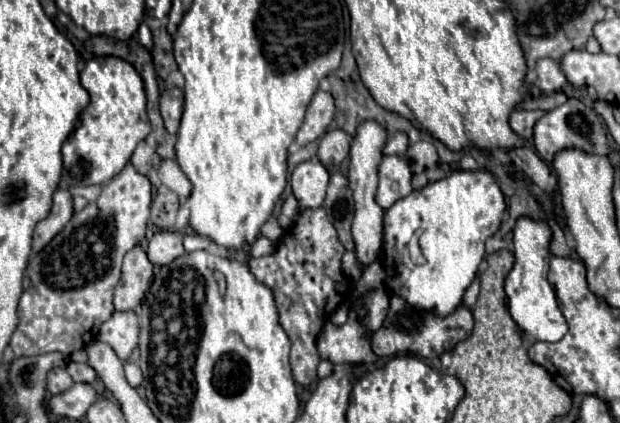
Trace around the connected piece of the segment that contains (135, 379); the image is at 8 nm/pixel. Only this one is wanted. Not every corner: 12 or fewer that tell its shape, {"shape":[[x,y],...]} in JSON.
{"shape":[[125,362],[125,380],[133,388],[143,382],[137,364]]}

